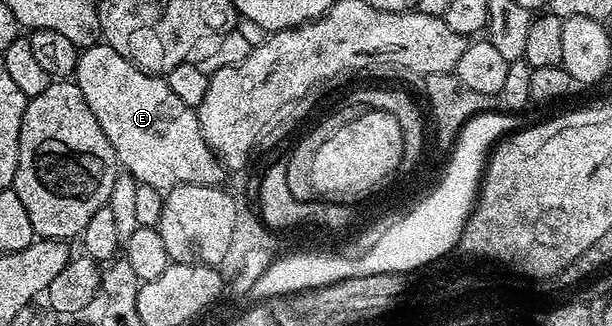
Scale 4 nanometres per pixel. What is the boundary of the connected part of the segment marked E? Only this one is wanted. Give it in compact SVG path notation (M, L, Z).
M103 42L83 49L76 63L74 82L86 98L86 106L98 118L103 133L114 146L117 163L135 177L137 183L165 192L179 185L221 185L226 168L215 152L208 147L202 134L199 113L188 108L172 90L165 77L143 72L113 47Z

